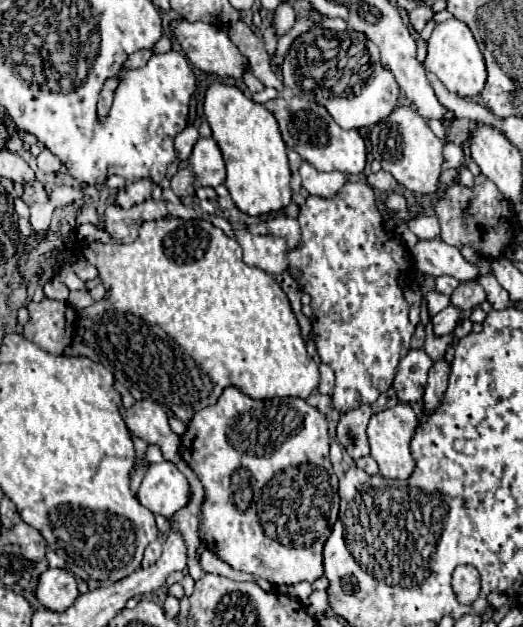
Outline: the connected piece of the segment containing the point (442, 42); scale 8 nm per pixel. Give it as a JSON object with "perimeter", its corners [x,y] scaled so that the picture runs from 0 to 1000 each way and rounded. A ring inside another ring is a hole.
{"perimeter":[[[868,27],[853,37],[834,40],[818,65],[818,91],[811,97],[811,107],[826,113],[853,136],[857,145],[876,148],[880,155],[910,155],[929,136],[929,104],[922,81],[914,78],[914,69],[906,65],[906,56],[895,40]]]}

